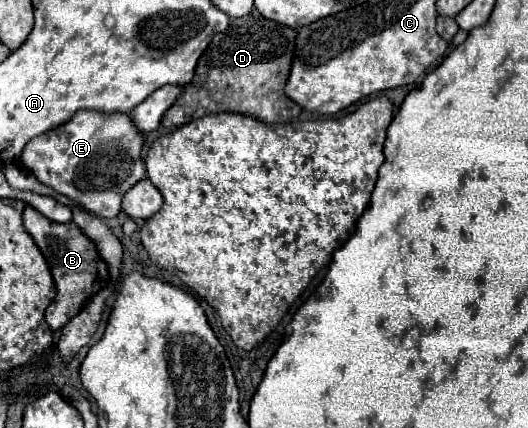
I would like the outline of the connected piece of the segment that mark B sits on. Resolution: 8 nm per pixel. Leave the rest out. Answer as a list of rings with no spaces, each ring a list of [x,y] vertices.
[[[27,204],[23,210],[23,224],[27,232],[33,236],[39,250],[43,252],[55,278],[57,298],[51,302],[51,306],[45,312],[45,320],[55,332],[61,326],[65,326],[73,316],[77,316],[89,298],[99,294],[109,284],[109,270],[107,264],[99,258],[95,244],[77,228],[75,222],[57,224]]]

